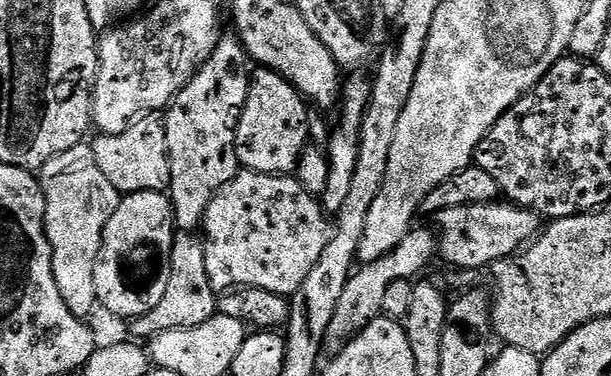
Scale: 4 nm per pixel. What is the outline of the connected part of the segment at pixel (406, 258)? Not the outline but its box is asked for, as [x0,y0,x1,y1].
[326,227,437,351]

